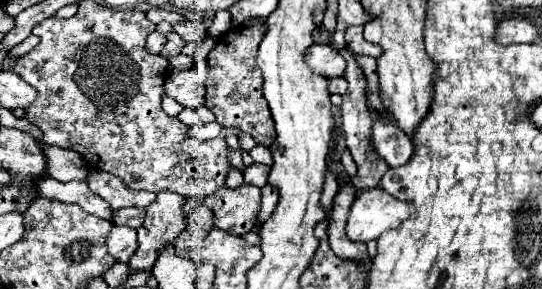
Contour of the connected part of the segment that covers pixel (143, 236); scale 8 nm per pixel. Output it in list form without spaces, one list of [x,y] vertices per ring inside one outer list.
[[[158,192],[156,200],[146,208],[146,220],[136,230],[138,250],[130,258],[130,272],[150,272],[156,260],[156,250],[164,242],[176,242],[178,234],[186,228],[182,206],[186,198],[174,192]]]

